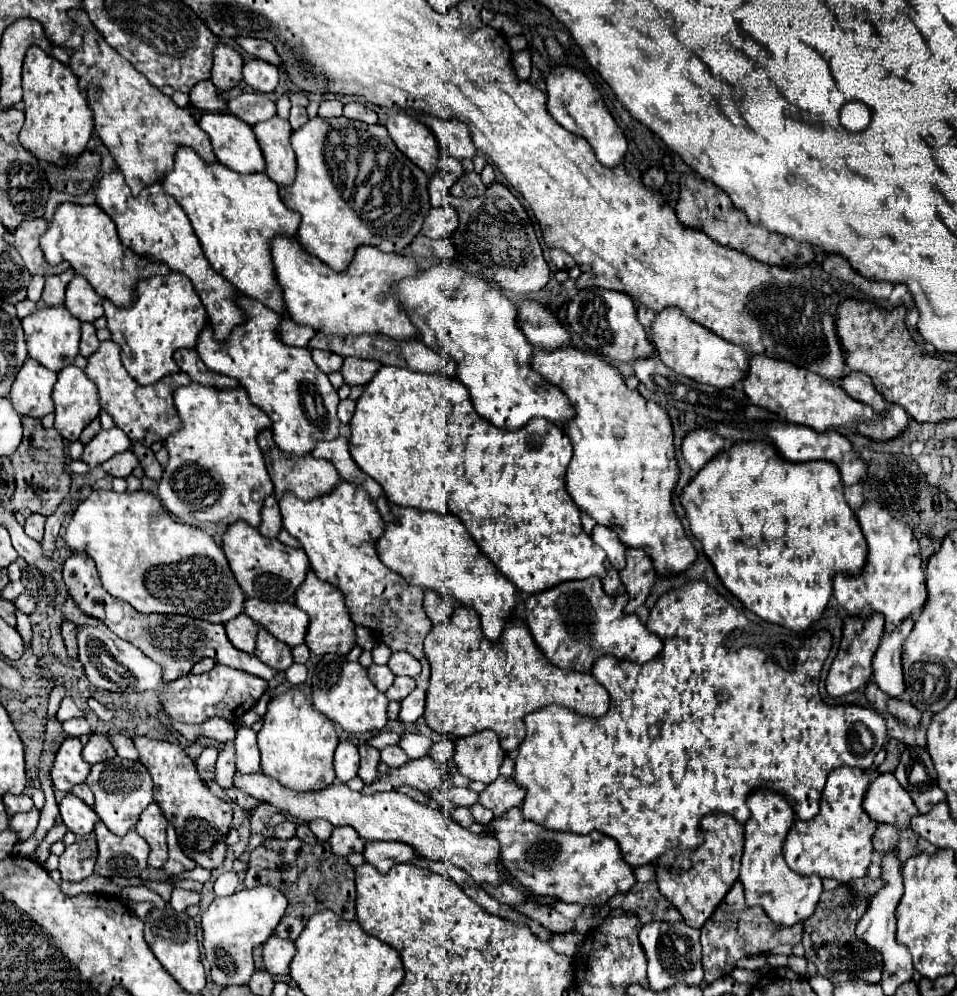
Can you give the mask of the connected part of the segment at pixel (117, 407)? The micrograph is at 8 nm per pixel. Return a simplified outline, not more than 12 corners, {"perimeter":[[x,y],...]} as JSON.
{"perimeter":[[100,342],[84,372],[132,442],[180,428],[172,394],[184,372],[138,386],[120,346]]}

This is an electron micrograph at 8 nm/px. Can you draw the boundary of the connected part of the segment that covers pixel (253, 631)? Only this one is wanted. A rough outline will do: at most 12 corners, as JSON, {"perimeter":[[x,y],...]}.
{"perimeter":[[250,616],[226,624],[228,640],[242,652],[256,648],[258,624]]}

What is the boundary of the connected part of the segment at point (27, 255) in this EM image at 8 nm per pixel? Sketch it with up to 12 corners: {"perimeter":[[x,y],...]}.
{"perimeter":[[42,220],[22,222],[6,232],[6,242],[18,250],[26,268],[38,276],[70,270],[70,264],[48,266],[40,236],[48,230]]}

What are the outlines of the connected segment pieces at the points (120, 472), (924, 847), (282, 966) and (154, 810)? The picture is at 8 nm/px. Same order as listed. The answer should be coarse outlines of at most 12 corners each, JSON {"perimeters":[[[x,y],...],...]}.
{"perimeters":[[[130,450],[112,456],[102,464],[104,472],[128,478],[138,458]],[[908,830],[900,832],[898,860],[904,864],[906,856],[928,852],[938,848],[926,844],[920,836]],[[272,936],[262,946],[270,974],[288,974],[296,954],[292,940]],[[150,804],[136,832],[150,844],[148,864],[162,868],[168,860],[166,818]]]}

